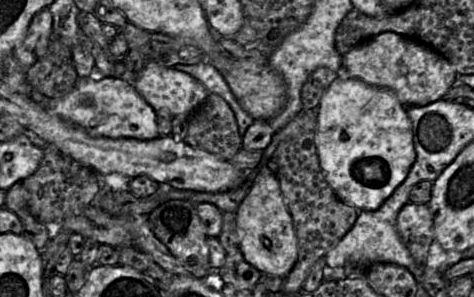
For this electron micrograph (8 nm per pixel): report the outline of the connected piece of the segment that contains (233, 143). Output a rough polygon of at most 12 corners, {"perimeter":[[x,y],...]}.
{"perimeter":[[209,92],[184,142],[226,160],[242,149],[234,113]]}

